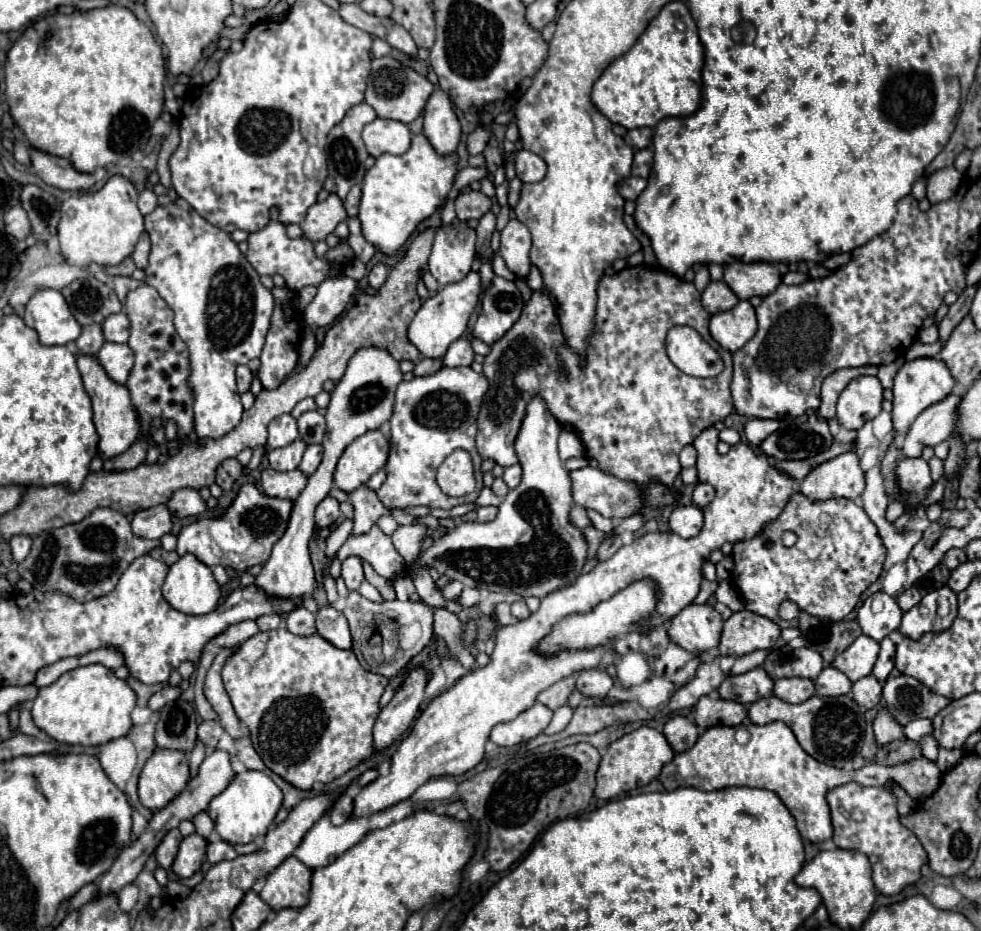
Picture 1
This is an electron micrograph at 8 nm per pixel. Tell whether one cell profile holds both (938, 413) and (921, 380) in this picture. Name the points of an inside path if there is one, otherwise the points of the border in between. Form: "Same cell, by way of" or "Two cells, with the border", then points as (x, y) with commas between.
Two cells, with the border (901, 439), (906, 435), (913, 422), (917, 419), (917, 416), (923, 410), (940, 402), (952, 392)

